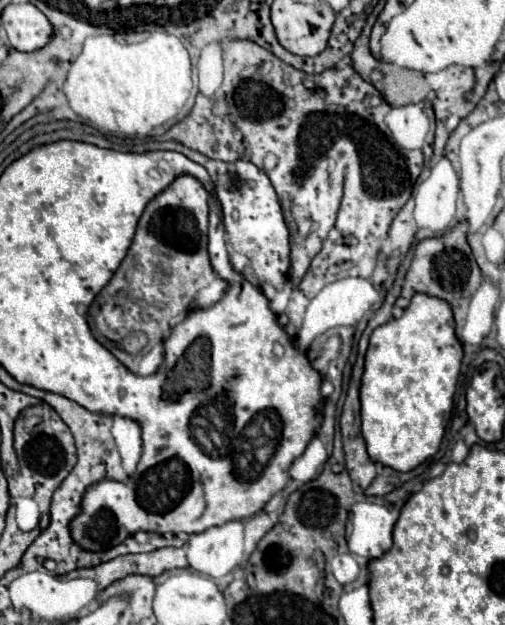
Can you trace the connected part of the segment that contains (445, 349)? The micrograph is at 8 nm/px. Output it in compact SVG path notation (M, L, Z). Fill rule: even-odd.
M417 292L399 320L373 330L361 378L363 438L373 462L409 472L439 450L463 360L449 304Z

